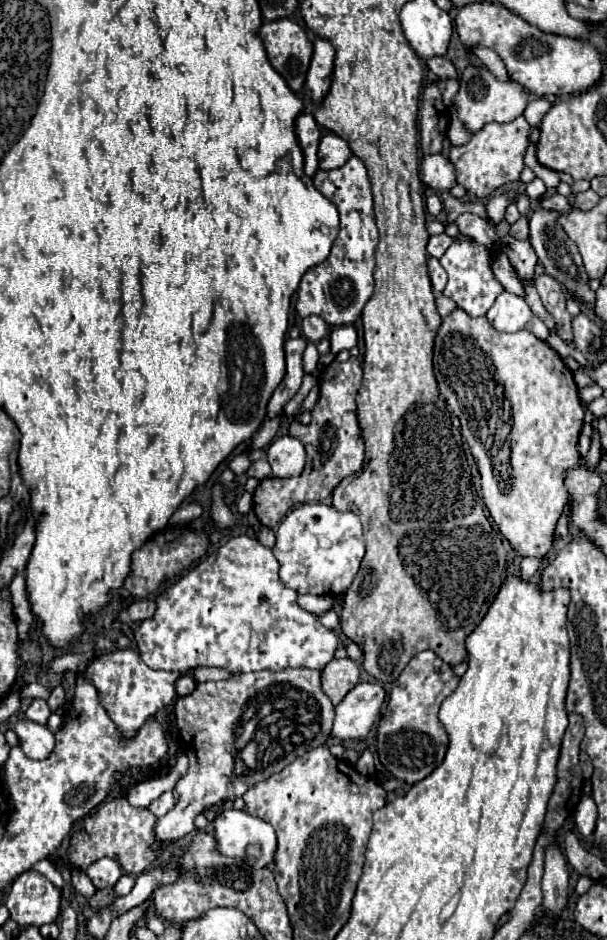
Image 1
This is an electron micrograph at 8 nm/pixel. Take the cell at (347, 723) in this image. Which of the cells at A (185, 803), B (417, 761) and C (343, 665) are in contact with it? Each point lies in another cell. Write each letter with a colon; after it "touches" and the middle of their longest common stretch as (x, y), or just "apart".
A: touches (333, 720)
B: touches (381, 708)
C: touches (347, 693)

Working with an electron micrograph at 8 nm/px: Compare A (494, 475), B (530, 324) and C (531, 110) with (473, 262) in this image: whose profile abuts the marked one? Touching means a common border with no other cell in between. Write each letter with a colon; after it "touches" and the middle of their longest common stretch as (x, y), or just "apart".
A: touches (467, 313)
B: touches (493, 302)
C: apart

